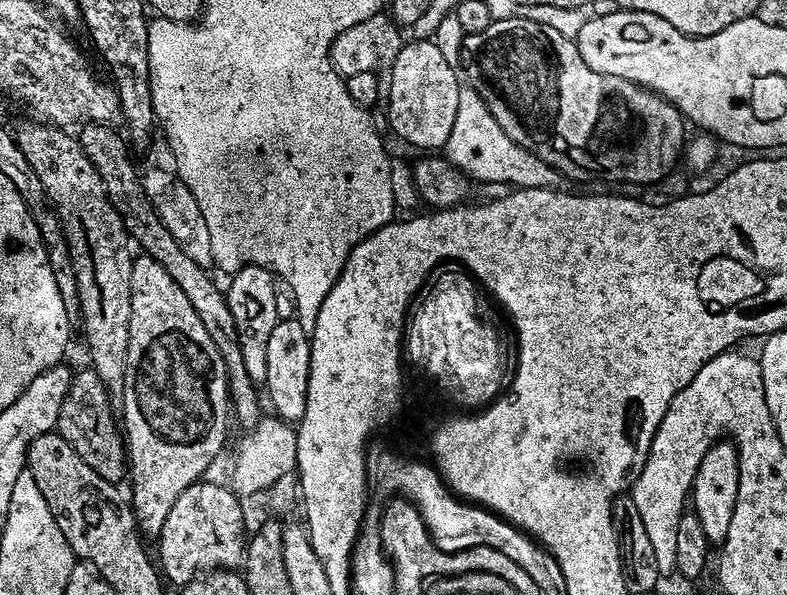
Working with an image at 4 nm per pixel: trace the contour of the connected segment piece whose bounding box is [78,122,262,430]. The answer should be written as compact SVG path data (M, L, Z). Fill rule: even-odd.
M88 122L81 128L84 129L78 132L78 139L82 150L86 158L90 158L94 170L98 170L98 178L102 178L102 186L106 190L106 198L112 203L114 210L118 210L131 243L137 249L140 247L139 251L143 255L157 260L162 270L166 270L166 274L170 274L170 278L174 278L174 282L182 286L182 294L190 298L190 306L194 306L198 318L202 318L202 326L206 326L206 334L214 338L214 346L218 346L218 354L222 354L222 362L226 366L228 375L231 419L233 416L241 424L241 429L253 428L262 418L262 411L260 412L262 396L257 385L253 384L252 379L246 374L246 366L242 363L242 350L234 326L234 314L230 314L227 295L222 291L221 285L219 288L208 278L209 273L204 268L198 266L185 254L183 246L176 241L174 234L170 234L170 230L162 226L144 189L141 173L139 171L136 173L136 164L128 157L130 148L125 137L121 133L119 136L114 130L115 127L106 124Z

